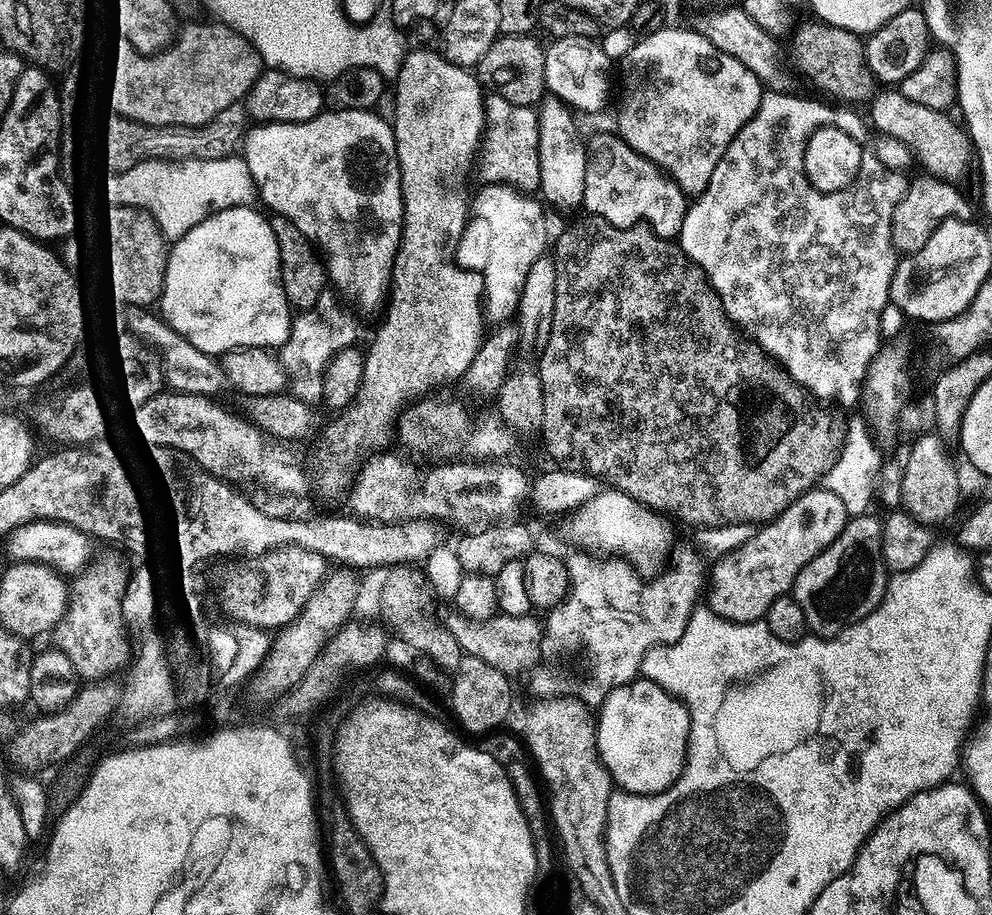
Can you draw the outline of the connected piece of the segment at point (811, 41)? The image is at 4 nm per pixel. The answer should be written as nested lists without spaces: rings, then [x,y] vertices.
[[[823,22],[811,23],[797,32],[796,41],[792,44],[797,66],[812,79],[816,87],[832,96],[840,95],[844,100],[871,101],[878,91],[878,84],[866,62],[864,40],[855,32],[847,32],[845,28],[836,28]]]

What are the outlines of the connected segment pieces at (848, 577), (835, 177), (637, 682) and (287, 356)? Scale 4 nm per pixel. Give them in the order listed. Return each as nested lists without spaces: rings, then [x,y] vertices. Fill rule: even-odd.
[[[872,514],[853,515],[833,544],[826,546],[822,554],[818,554],[810,562],[806,562],[806,566],[802,566],[795,582],[792,583],[790,595],[796,599],[798,606],[802,606],[802,614],[806,618],[808,632],[811,635],[821,638],[837,636],[850,625],[866,618],[880,604],[890,579],[880,549],[880,525],[881,521],[875,520]]]
[[[765,91],[760,99],[758,110],[742,130],[730,142],[726,154],[714,166],[710,182],[702,195],[689,203],[688,213],[684,215],[678,243],[684,253],[708,276],[713,290],[720,295],[728,316],[735,322],[765,353],[768,353],[800,386],[809,393],[818,396],[833,396],[844,404],[852,404],[861,399],[862,385],[870,362],[882,347],[880,316],[890,303],[890,282],[898,253],[892,246],[892,215],[896,205],[904,197],[905,177],[891,168],[882,166],[867,143],[860,139],[864,128],[852,112],[842,108],[831,108],[828,104],[819,104],[816,100],[807,100],[804,96],[792,96],[788,92]]]
[[[637,678],[631,684],[617,684],[604,700],[596,722],[596,749],[600,761],[612,777],[617,789],[633,792],[639,796],[653,796],[655,792],[665,792],[676,782],[683,772],[688,759],[688,735],[690,734],[690,718],[688,707],[683,700],[671,696],[654,680]]]
[[[331,294],[321,296],[313,308],[301,311],[293,319],[288,340],[278,349],[278,359],[284,365],[284,375],[291,395],[309,406],[324,399],[324,371],[329,362],[342,350],[353,347],[356,341],[356,320]]]

